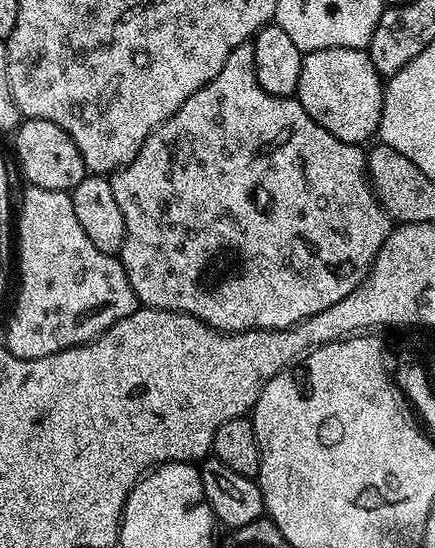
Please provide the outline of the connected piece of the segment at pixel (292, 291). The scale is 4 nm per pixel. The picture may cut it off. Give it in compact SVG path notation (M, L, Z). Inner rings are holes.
M253 43L236 46L236 50L228 54L224 70L220 70L212 82L196 90L196 94L192 94L192 98L188 98L188 102L184 102L184 106L180 106L172 118L148 134L148 138L139 146L136 158L109 177L112 195L120 205L120 214L124 214L126 227L120 259L139 305L195 316L219 332L247 332L257 328L291 328L301 320L336 306L336 302L342 298L348 298L348 294L360 286L360 282L373 268L376 254L392 231L390 215L383 210L382 203L374 195L366 171L367 153L362 151L359 145L345 144L340 142L340 138L328 134L328 130L314 121L294 96L273 96L265 92L260 82L256 82Z

